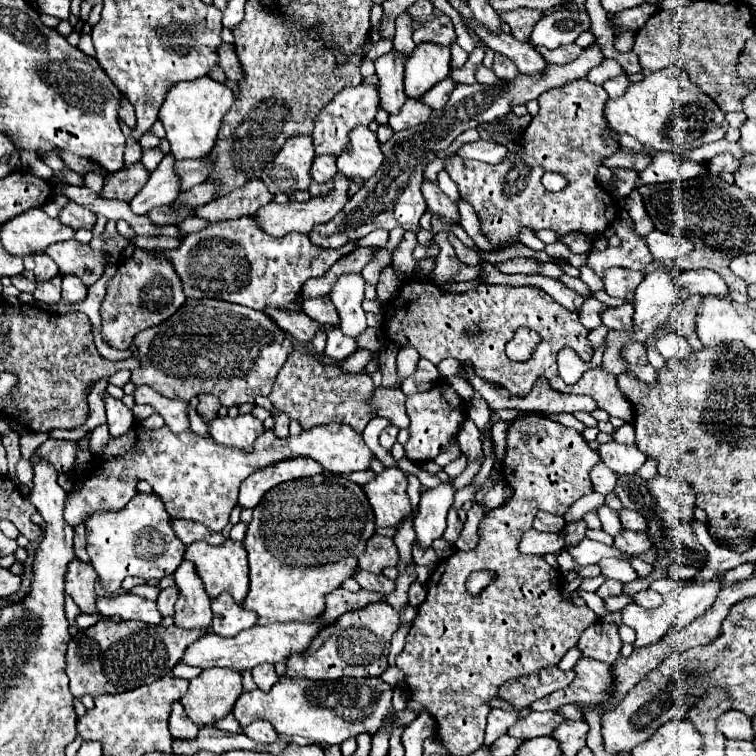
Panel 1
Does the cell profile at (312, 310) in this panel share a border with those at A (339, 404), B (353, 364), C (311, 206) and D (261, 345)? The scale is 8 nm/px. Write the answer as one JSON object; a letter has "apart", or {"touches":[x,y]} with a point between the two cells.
{"A":"apart","B":"apart","C":"apart","D":"apart"}

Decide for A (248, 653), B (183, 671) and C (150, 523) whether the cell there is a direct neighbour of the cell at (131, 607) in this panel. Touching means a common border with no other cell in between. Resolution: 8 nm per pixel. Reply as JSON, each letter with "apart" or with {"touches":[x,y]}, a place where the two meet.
{"A":"apart","B":"apart","C":{"touches":[114,594]}}

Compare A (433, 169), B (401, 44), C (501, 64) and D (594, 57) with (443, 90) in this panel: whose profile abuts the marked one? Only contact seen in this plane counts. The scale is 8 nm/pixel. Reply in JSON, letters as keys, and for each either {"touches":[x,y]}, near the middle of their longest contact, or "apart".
{"A":"apart","B":"apart","C":"apart","D":{"touches":[447,100]}}

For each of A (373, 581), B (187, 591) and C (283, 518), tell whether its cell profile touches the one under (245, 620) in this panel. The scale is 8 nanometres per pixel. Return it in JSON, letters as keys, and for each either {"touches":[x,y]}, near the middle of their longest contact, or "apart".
{"A":"apart","B":{"touches":[212,614]},"C":{"touches":[253,611]}}

